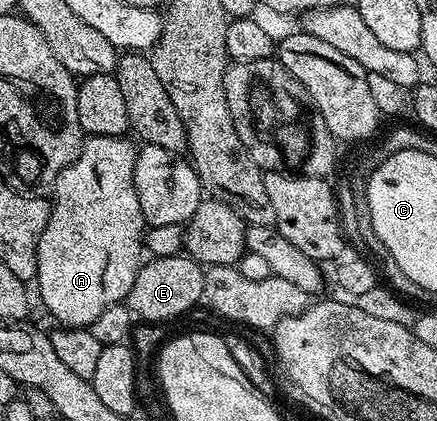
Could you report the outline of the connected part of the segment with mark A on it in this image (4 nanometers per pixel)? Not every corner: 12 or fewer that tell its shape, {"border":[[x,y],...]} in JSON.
{"border":[[138,147],[59,172],[35,282],[61,327],[123,303],[146,224]]}

